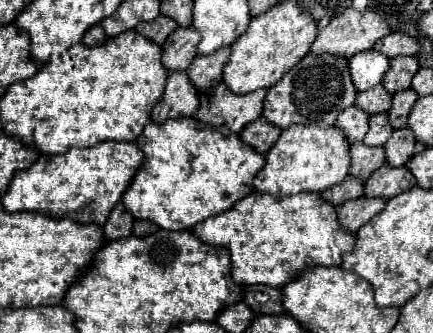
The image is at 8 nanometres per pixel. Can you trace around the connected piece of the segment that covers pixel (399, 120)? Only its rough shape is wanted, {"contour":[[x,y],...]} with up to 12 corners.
{"contour":[[406,89],[392,95],[388,111],[394,129],[406,127],[416,93]]}

